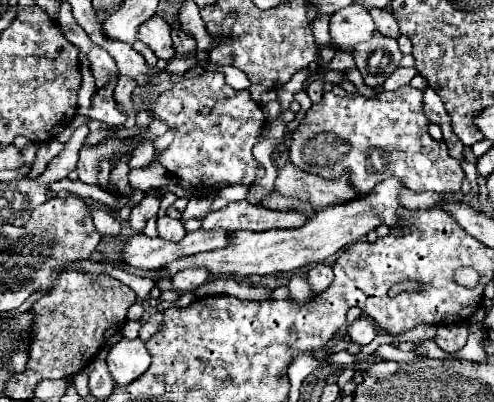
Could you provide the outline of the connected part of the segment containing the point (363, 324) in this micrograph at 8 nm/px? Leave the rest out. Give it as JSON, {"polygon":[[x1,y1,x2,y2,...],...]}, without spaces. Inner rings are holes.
{"polygon":[[362,315,360,319,356,319,350,329,348,329,350,341,358,343,358,345,368,345,374,337,376,337,376,327,372,323,372,319,368,319,366,315]]}

